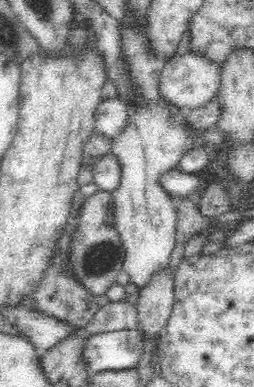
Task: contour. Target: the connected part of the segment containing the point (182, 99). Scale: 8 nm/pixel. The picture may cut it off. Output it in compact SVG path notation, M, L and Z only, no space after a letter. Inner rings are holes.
M194 50L186 51L186 54L182 56L174 56L168 60L162 70L160 78L162 95L170 103L182 107L183 110L192 110L192 108L202 106L218 95L222 82L222 67L223 65L210 55Z

